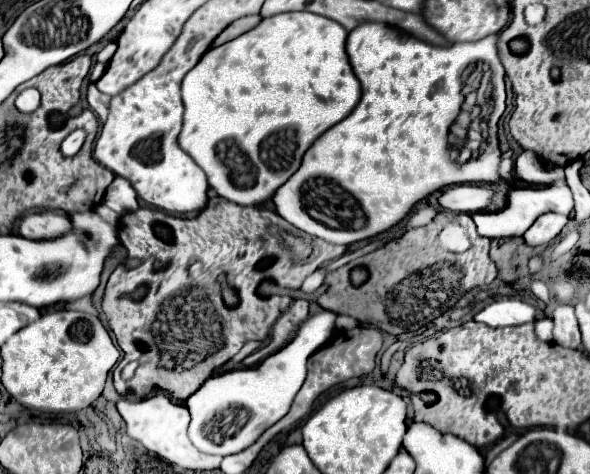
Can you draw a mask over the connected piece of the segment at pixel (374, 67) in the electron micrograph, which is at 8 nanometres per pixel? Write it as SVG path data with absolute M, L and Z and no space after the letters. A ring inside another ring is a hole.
M366 22L354 28L346 40L346 52L350 56L352 70L362 84L362 98L350 116L324 132L308 148L302 166L276 190L272 198L276 212L310 236L318 236L332 244L354 244L390 230L412 210L418 200L444 186L500 180L500 148L496 130L490 134L488 150L484 150L480 158L458 164L448 154L448 126L456 120L464 102L462 72L468 64L490 62L494 66L494 74L498 72L498 82L504 82L504 68L496 52L496 40L498 36L492 34L480 42L432 46L388 24Z

